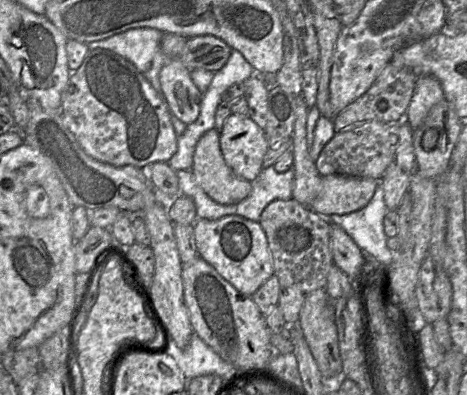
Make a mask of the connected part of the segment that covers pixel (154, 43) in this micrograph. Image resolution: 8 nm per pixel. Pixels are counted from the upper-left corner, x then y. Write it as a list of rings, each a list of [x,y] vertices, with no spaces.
[[[134,28],[106,39],[92,41],[89,49],[110,50],[130,61],[153,88],[161,93],[159,73],[169,60],[160,48],[164,33],[153,28]]]

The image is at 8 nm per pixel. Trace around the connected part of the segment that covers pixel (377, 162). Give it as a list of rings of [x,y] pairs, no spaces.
[[[369,121],[353,129],[335,133],[320,152],[315,165],[321,176],[344,175],[379,180],[390,165],[395,150],[394,126],[384,122]]]

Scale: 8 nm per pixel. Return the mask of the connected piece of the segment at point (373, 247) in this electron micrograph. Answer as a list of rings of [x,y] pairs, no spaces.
[[[380,182],[364,208],[349,214],[323,217],[343,228],[365,255],[371,255],[380,264],[389,266],[394,252],[388,249],[388,237],[384,232],[383,221],[387,211],[384,189]]]

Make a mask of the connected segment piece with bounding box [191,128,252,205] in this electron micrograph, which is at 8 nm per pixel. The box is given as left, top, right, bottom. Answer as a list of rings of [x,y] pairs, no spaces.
[[[213,128],[198,140],[191,172],[197,184],[215,202],[222,205],[237,204],[251,192],[251,182],[239,177],[225,162],[219,132]]]

